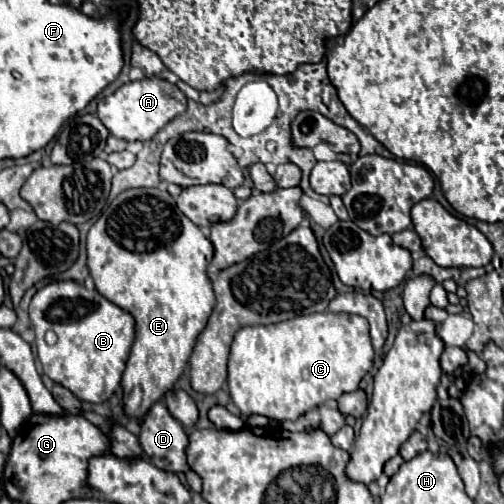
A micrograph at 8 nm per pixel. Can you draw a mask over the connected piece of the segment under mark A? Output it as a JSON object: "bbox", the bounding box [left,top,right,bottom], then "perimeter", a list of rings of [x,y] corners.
{"bbox":[97,79,187,141],"perimeter":[[[141,79],[121,85],[113,95],[99,101],[97,117],[117,139],[133,141],[149,141],[165,123],[173,117],[181,115],[187,109],[187,97],[173,85],[163,79]]]}

